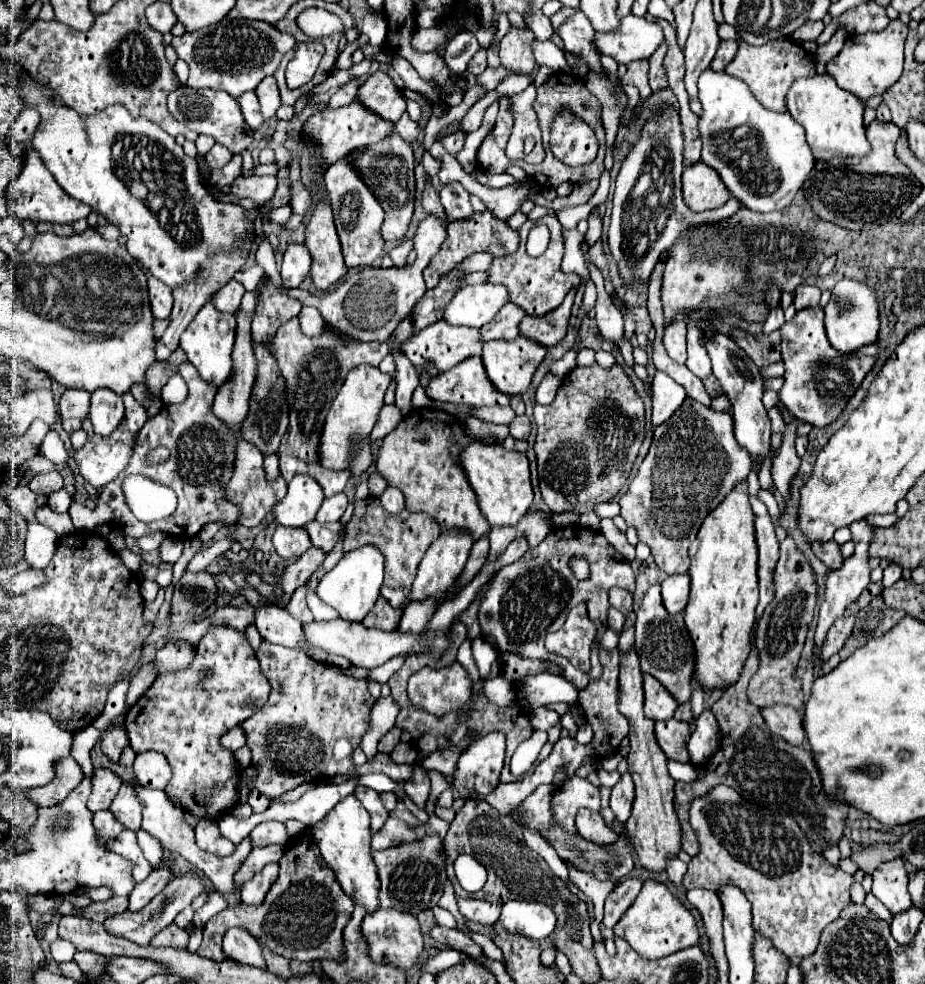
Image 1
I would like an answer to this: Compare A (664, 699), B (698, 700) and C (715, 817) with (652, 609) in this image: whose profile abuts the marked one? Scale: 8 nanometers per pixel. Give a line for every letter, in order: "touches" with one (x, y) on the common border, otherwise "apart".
A: touches (663, 686)
B: touches (691, 692)
C: apart

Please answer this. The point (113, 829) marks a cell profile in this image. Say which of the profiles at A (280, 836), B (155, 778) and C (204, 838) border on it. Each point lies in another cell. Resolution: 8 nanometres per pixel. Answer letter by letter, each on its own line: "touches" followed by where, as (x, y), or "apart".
A: apart
B: apart
C: apart

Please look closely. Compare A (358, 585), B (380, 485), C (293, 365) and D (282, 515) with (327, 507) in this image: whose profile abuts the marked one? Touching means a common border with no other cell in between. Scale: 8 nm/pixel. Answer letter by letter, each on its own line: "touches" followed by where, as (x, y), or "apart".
A: apart
B: apart
C: touches (334, 495)
D: touches (319, 508)

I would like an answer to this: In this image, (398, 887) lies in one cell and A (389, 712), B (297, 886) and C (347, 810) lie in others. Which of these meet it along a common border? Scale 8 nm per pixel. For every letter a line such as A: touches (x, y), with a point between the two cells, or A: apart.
A: apart
B: apart
C: touches (377, 878)

